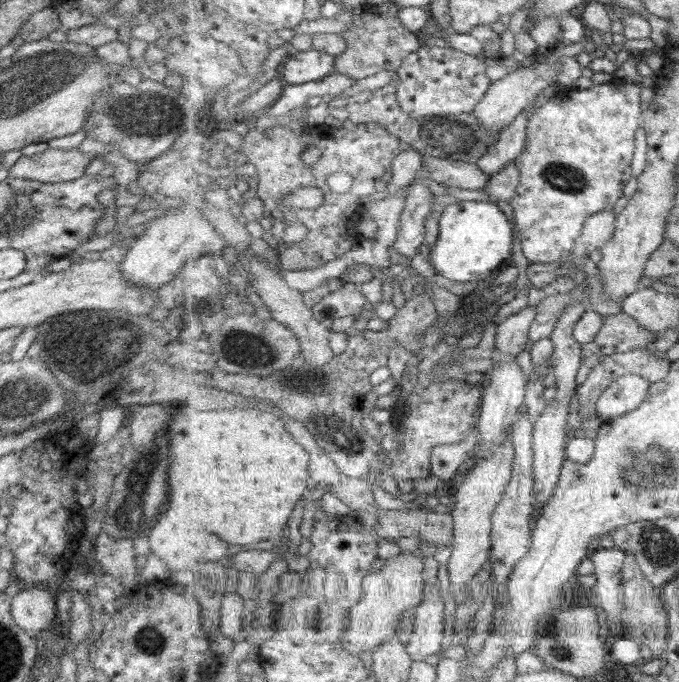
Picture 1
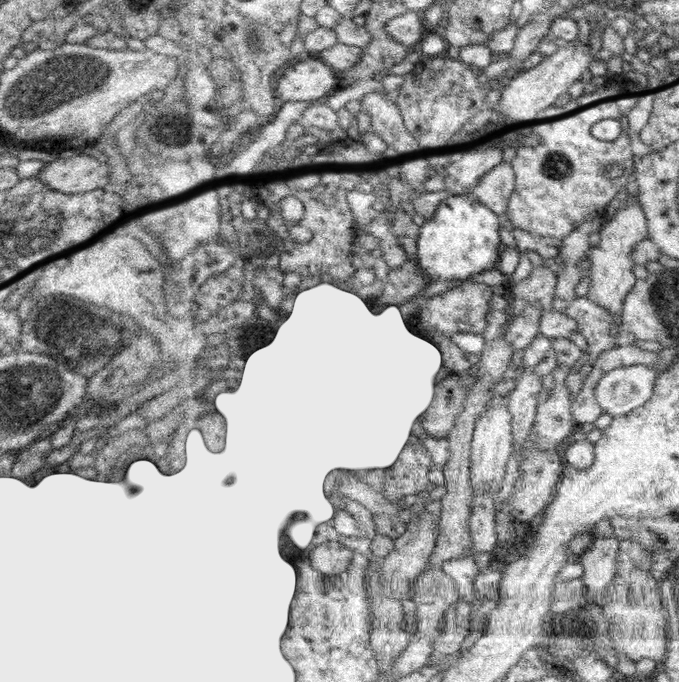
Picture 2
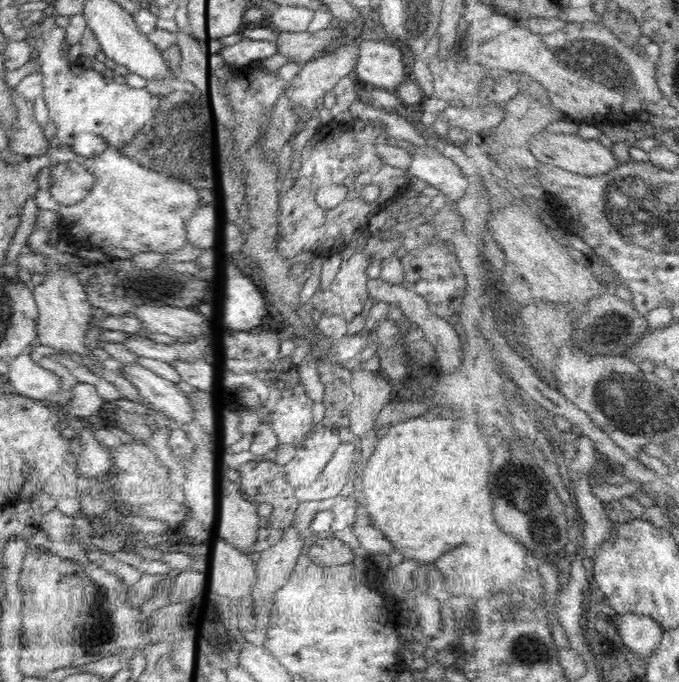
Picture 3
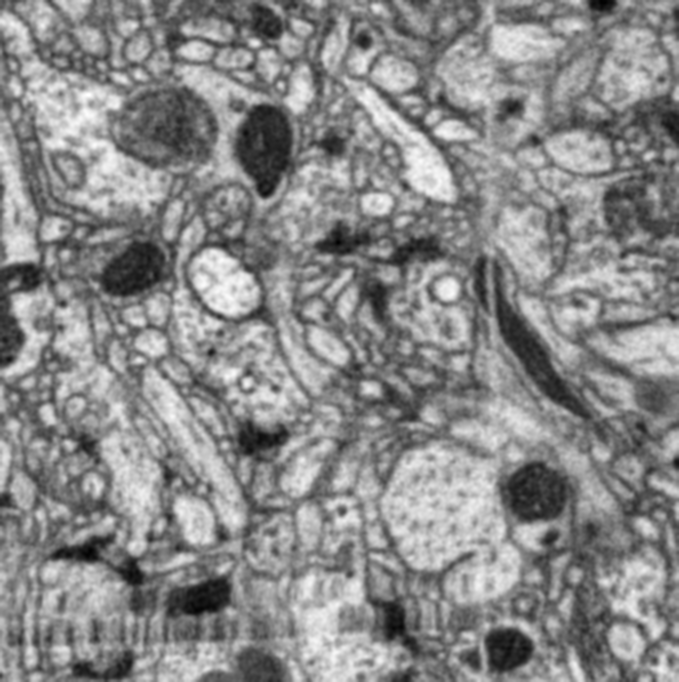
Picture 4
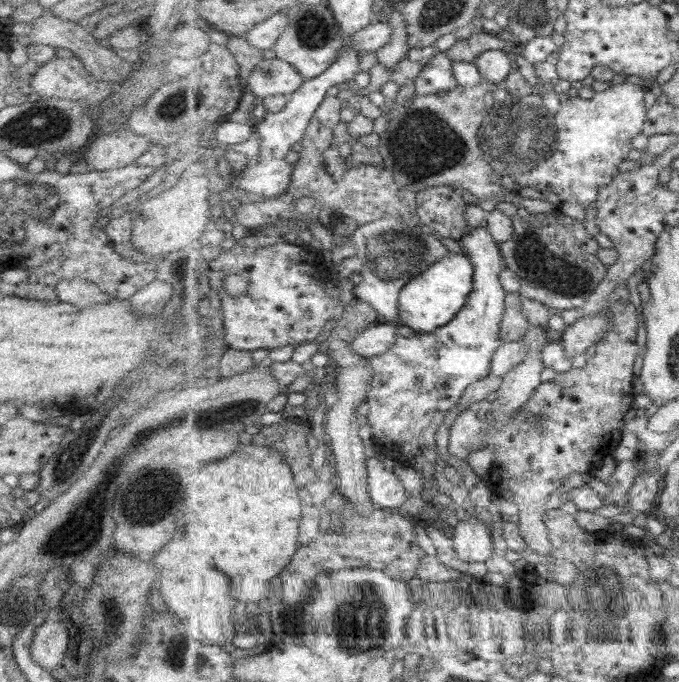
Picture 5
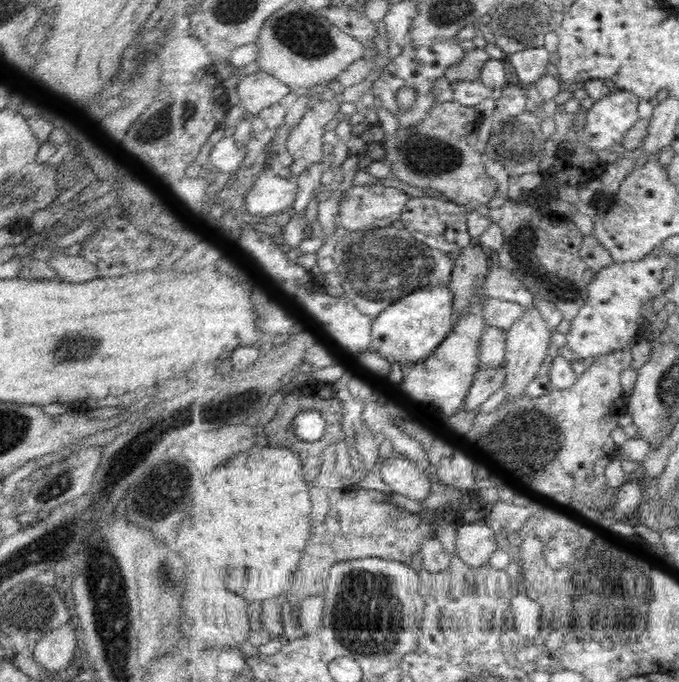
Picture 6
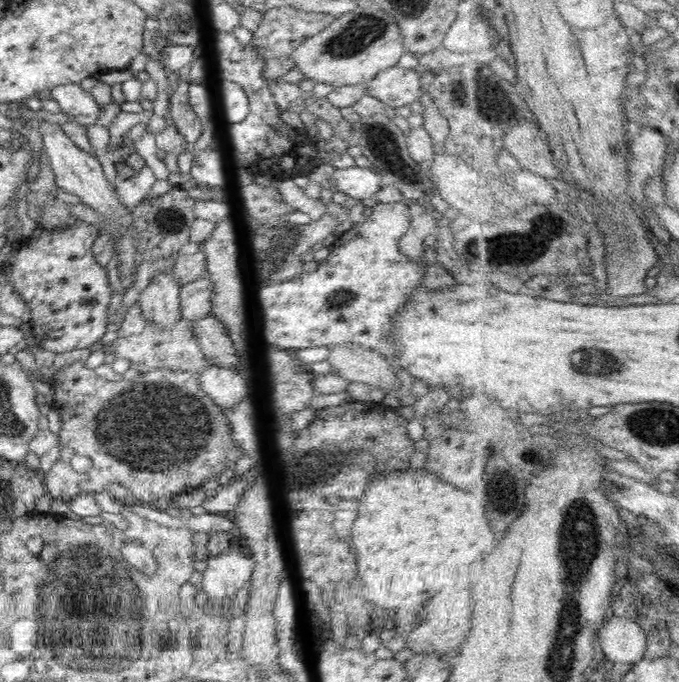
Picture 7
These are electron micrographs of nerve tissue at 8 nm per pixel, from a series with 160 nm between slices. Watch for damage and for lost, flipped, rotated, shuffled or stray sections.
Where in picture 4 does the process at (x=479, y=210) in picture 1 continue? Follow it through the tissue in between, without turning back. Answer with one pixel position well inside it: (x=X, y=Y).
(x=225, y=288)

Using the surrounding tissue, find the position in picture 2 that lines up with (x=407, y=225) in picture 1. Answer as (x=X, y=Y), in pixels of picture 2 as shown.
(x=401, y=208)

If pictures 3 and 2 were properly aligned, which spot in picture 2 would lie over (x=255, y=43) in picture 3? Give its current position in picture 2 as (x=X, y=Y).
(x=427, y=59)

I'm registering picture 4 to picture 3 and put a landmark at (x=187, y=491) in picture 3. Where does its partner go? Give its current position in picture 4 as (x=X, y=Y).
(x=167, y=491)

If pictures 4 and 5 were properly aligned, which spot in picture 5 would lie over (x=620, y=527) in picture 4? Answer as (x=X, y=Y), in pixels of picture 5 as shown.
(x=59, y=527)

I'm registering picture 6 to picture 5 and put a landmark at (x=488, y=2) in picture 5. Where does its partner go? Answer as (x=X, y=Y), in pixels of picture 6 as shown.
(x=483, y=9)

